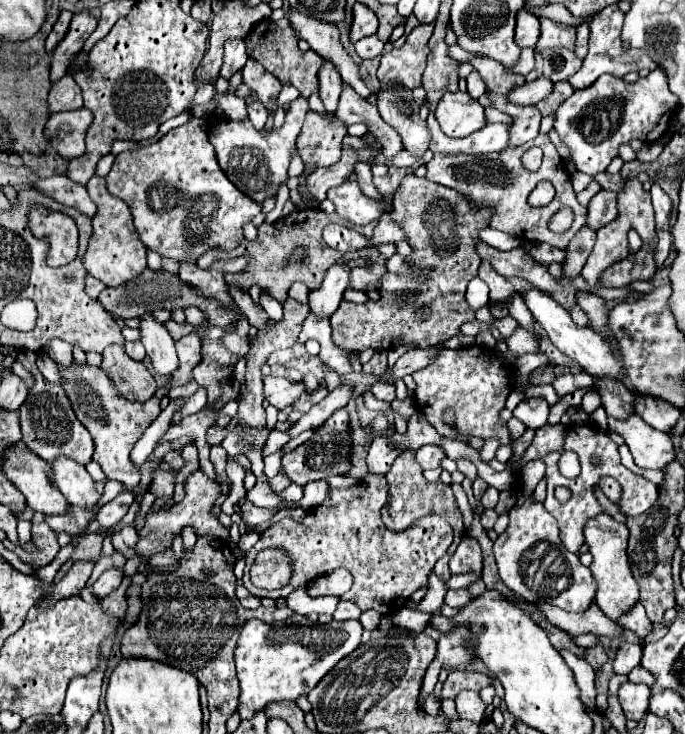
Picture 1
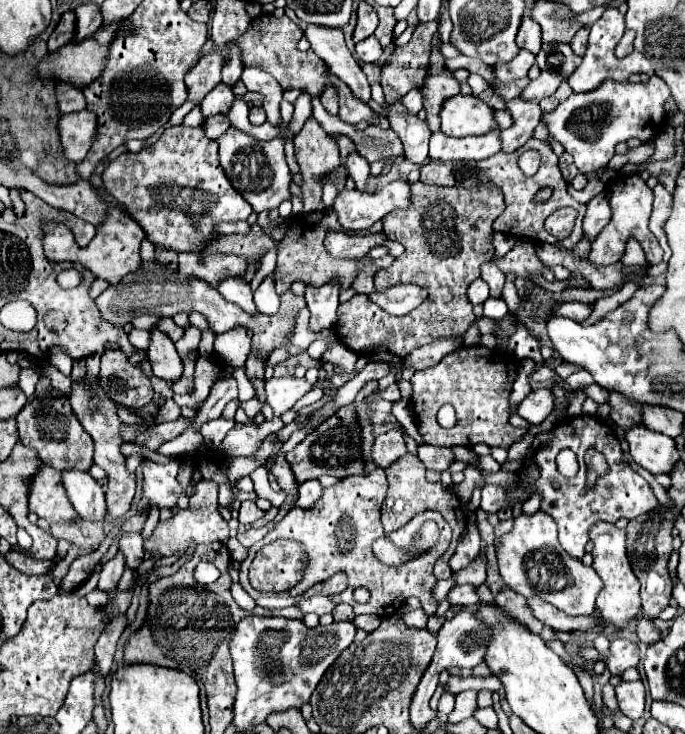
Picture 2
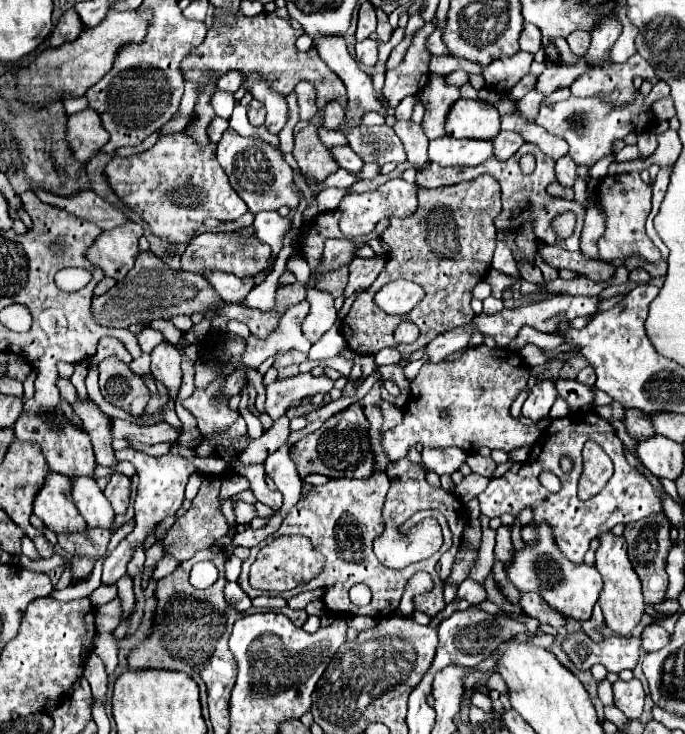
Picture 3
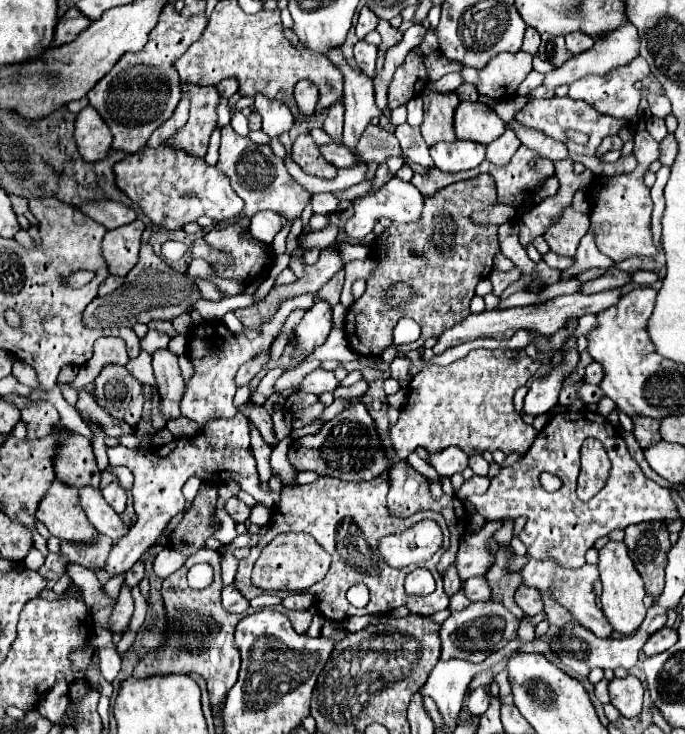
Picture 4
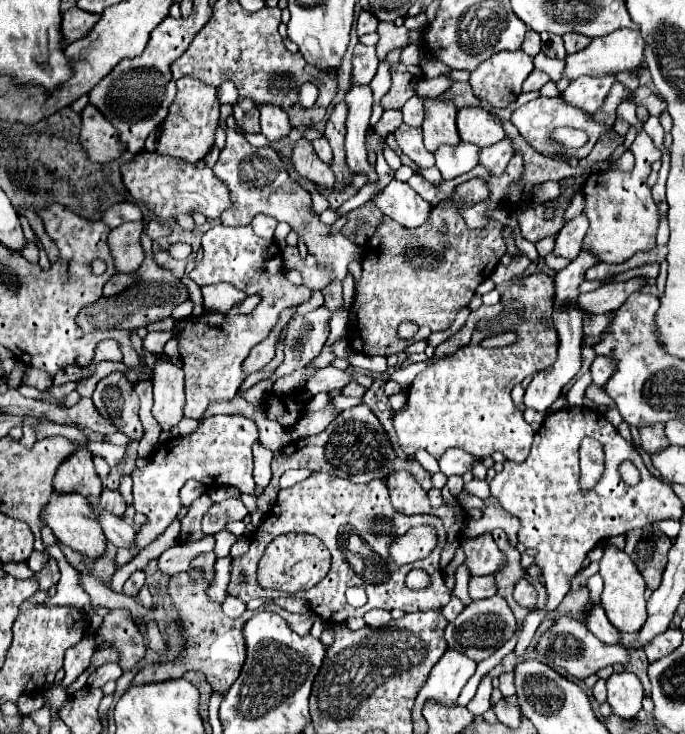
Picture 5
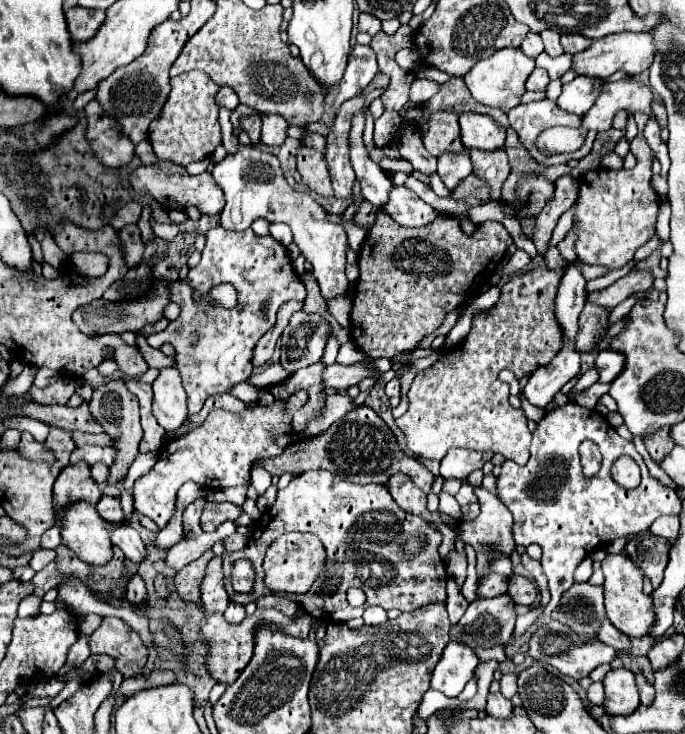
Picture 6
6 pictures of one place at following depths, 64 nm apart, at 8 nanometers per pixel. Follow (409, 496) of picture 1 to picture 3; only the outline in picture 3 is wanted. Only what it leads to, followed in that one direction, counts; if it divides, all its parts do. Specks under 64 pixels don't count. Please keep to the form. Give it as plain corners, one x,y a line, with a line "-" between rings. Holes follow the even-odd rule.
402,458
400,462
392,462
388,468
386,468
386,474
390,478
390,490
388,490
388,496
386,496
386,502
384,502
384,508
382,508
382,516
384,516
384,522
386,522
386,530
398,530
400,524
406,522
406,518
410,518
414,512
420,512
424,508
436,508
440,510
446,520
448,520
448,526
452,532
452,546
451,548
442,554
435,569
438,572
438,576
442,580
446,580
450,576
450,570
454,566
455,556
458,552
461,540
462,530
468,522
468,514
466,514
466,508
464,504
456,498
456,494
450,494
446,490
440,490
440,488
432,488
428,482
426,482
426,470
420,466
420,464
414,464
410,462
408,458

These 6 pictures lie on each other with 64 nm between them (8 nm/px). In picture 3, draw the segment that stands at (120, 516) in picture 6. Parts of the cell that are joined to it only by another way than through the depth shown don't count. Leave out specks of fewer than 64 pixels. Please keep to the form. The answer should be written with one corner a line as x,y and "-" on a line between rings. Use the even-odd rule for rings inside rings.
112,472
110,482
108,482
104,494
106,494
106,498
112,504
112,508
114,508
116,514
124,514
126,512
128,502
130,502
130,492
132,492
132,488
130,488
128,476
124,476
120,472

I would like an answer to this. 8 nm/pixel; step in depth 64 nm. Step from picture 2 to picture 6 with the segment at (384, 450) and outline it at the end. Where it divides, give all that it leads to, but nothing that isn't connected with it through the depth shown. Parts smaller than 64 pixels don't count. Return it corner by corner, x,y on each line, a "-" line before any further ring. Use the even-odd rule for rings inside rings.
536,268
514,276
502,286
502,296
486,318
474,318
472,330
466,340
442,354
442,358
430,368
418,372
408,392
408,412
396,418
398,428
406,436
406,448
412,454
420,454
432,460
442,460
448,448
468,448
478,452
498,452
516,464
526,464
530,458
532,432
528,430
528,420
522,410
512,408
508,402
510,384
502,382
498,374
502,370
512,370
516,378
532,374
538,366
546,366
558,354
562,346
562,330
554,318
554,298
564,270

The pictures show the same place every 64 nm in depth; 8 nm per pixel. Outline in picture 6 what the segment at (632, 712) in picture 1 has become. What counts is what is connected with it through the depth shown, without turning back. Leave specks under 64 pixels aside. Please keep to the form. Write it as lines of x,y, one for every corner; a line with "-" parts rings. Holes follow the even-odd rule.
626,668
610,670
602,682
606,692
604,708
608,714
626,716
626,714
632,714
640,706
640,694
636,688
634,672

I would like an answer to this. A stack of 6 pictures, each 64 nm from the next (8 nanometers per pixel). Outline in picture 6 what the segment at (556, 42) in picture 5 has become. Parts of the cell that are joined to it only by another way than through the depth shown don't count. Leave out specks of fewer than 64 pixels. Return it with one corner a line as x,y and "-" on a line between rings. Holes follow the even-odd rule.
544,30
544,32
540,32
540,36
542,36
542,42
544,42
544,52
548,56
560,56
564,52
562,46
560,46
560,34
558,32

